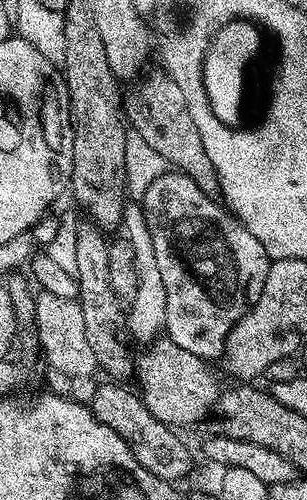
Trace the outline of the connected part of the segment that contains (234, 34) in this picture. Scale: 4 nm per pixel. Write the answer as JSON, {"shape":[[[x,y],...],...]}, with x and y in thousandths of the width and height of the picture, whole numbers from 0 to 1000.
{"shape":[[[759,40],[697,66],[668,104],[664,180],[691,224],[730,248],[775,250],[792,228],[798,200],[798,152],[811,124],[827,116],[850,88],[847,58],[821,42]]]}

